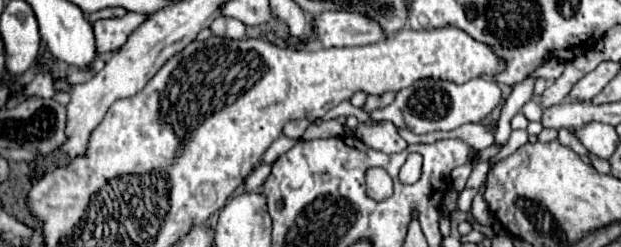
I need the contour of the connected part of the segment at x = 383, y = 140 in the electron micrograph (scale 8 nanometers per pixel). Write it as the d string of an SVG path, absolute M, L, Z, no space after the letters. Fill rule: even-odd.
M391 121L359 123L355 133L367 147L383 153L399 153L407 147L407 141L399 135L399 129Z

